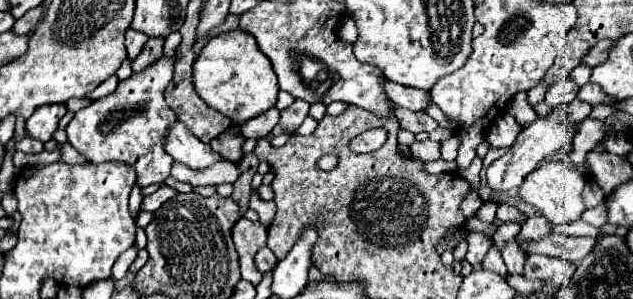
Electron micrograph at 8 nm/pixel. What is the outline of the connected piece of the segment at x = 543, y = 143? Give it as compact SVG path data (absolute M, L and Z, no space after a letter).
M574 99L568 105L556 107L548 117L538 117L530 127L526 127L514 141L514 145L508 149L508 153L500 159L496 159L488 171L486 171L486 179L488 179L488 187L492 191L504 191L504 189L512 189L516 185L522 185L524 177L534 171L544 159L548 159L554 151L558 151L560 147L564 147L566 143L572 141L574 137L574 123L582 121L590 115L592 105L584 103L580 99Z

